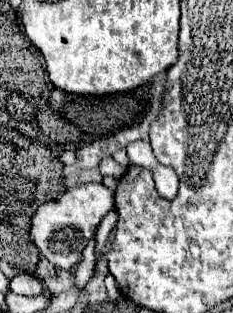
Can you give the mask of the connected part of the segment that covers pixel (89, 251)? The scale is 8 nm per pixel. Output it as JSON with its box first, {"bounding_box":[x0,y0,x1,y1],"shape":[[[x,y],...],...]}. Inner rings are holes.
{"bounding_box":[76,236,96,289],"shape":[[[95,236],[88,241],[86,247],[83,249],[83,261],[76,267],[76,285],[78,289],[84,289],[84,285],[88,283],[88,279],[92,277],[94,269],[94,249],[96,238]]]}

